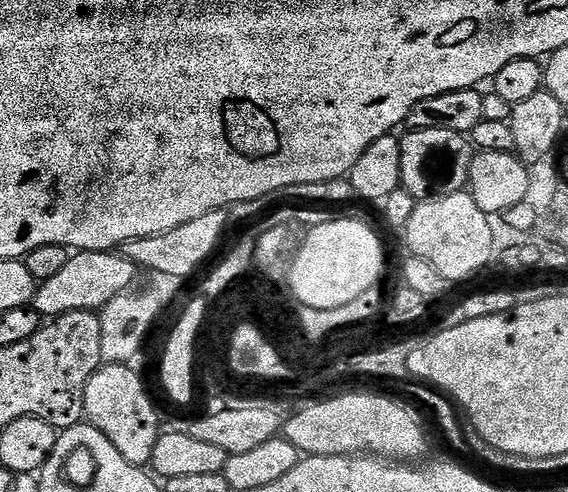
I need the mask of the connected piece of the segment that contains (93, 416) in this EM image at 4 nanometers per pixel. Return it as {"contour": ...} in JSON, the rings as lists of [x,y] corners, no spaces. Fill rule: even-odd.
{"contour":[[[122,363],[101,366],[86,385],[84,413],[91,426],[110,437],[110,445],[114,445],[114,449],[118,449],[118,453],[122,453],[126,461],[130,461],[135,467],[144,467],[152,462],[154,445],[160,440],[162,426],[160,427],[160,415],[156,412],[139,373],[131,371],[132,369]]]}

